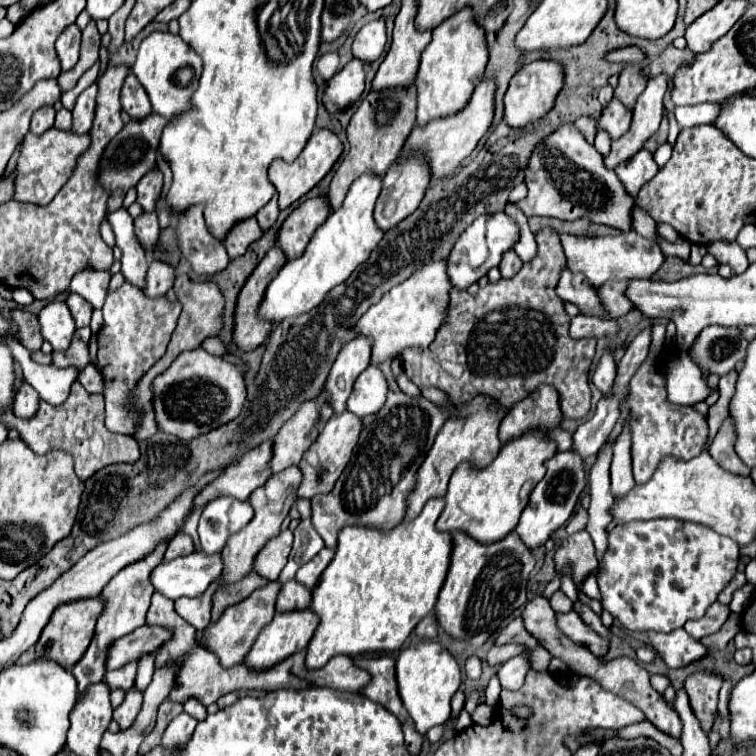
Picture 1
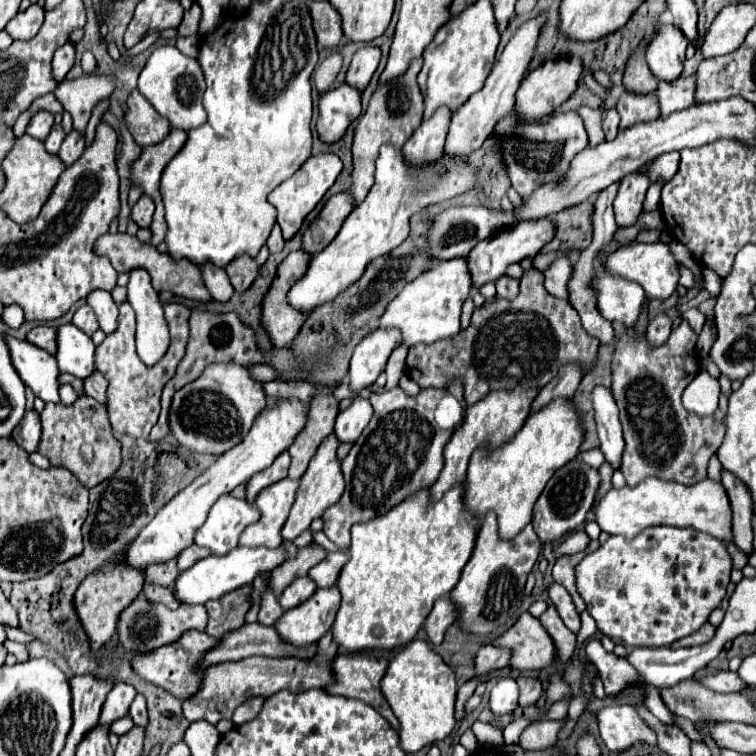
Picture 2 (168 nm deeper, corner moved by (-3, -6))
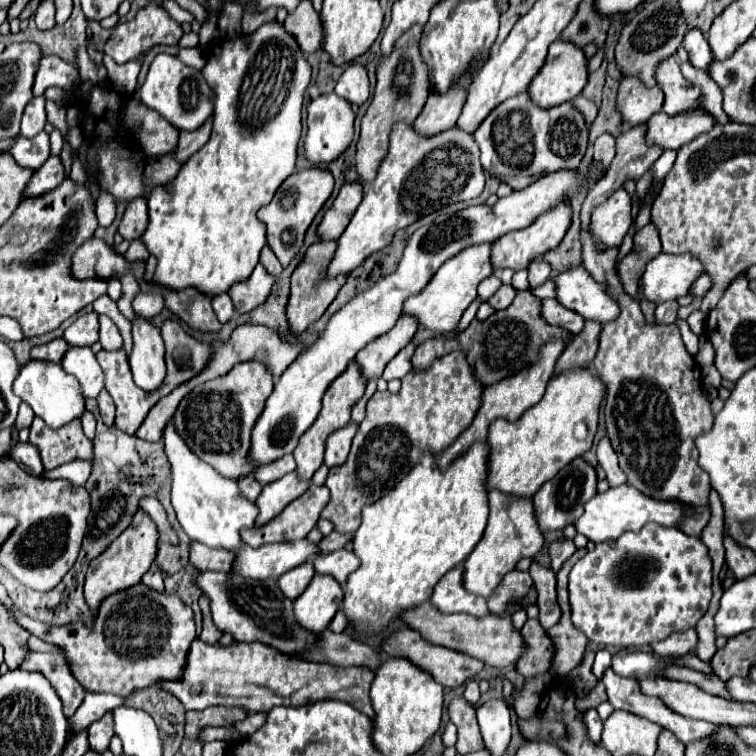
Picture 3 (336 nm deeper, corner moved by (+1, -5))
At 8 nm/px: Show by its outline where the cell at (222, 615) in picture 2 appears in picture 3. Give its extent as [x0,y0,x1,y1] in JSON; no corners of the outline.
[199,595,223,643]

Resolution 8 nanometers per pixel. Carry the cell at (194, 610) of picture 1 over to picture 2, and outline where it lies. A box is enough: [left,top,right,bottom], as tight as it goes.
[119,594,207,652]

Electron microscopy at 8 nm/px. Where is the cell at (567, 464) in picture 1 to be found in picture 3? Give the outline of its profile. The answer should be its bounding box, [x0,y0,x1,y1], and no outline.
[533,459,597,531]

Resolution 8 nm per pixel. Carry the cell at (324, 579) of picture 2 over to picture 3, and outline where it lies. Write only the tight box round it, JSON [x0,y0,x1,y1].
[315,549,359,585]

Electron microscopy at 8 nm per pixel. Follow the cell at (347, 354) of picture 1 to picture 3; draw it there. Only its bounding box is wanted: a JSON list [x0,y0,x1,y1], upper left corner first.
[355,315,419,379]

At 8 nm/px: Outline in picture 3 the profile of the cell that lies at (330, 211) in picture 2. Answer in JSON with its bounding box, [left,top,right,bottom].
[317,181,363,241]

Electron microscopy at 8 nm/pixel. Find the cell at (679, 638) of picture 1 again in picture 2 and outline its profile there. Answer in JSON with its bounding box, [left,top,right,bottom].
[695,670,745,692]

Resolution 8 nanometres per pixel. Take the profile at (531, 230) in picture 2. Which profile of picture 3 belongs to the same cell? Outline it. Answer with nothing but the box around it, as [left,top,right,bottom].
[491,201,571,271]

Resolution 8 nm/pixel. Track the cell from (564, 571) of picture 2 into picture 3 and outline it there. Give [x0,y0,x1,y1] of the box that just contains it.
[547,549,587,675]

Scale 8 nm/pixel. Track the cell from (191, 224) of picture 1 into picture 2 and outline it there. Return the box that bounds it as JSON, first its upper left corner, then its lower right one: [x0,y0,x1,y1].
[201,262,233,302]

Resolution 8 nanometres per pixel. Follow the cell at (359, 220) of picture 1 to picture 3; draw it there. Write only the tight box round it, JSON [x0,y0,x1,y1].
[329,123,485,277]

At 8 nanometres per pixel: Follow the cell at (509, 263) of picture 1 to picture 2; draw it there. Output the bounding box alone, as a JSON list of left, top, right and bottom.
[495,274,519,300]

